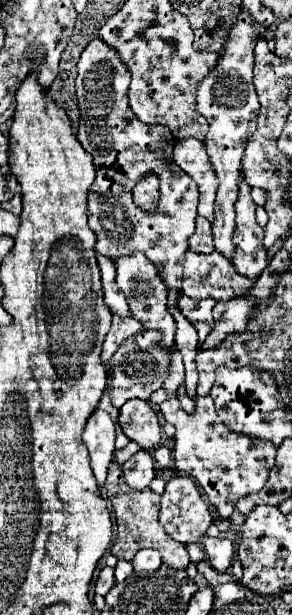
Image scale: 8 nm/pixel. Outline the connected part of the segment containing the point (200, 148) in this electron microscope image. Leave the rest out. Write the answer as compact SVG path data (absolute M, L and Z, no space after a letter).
M181 139L175 143L173 161L197 181L199 187L199 215L213 219L213 201L217 191L217 177L211 169L205 145L199 139Z

